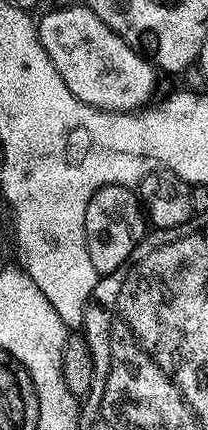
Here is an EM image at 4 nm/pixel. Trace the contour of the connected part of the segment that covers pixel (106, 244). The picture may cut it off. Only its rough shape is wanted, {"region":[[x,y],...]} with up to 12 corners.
{"region":[[103,186],[87,202],[87,254],[98,277],[147,235],[138,193]]}

